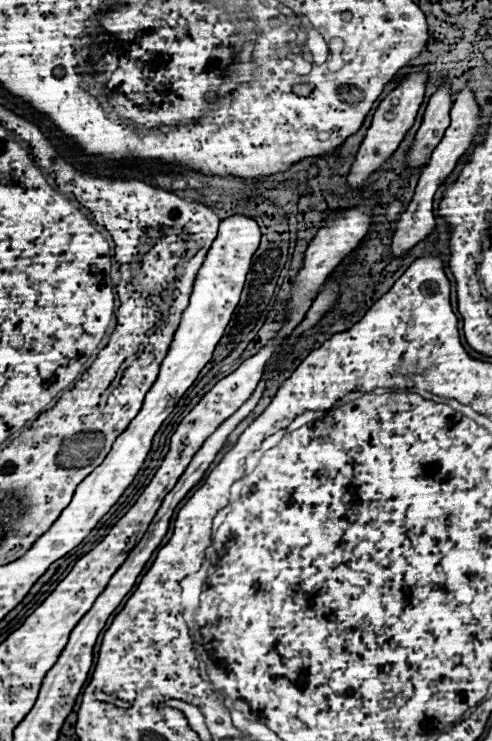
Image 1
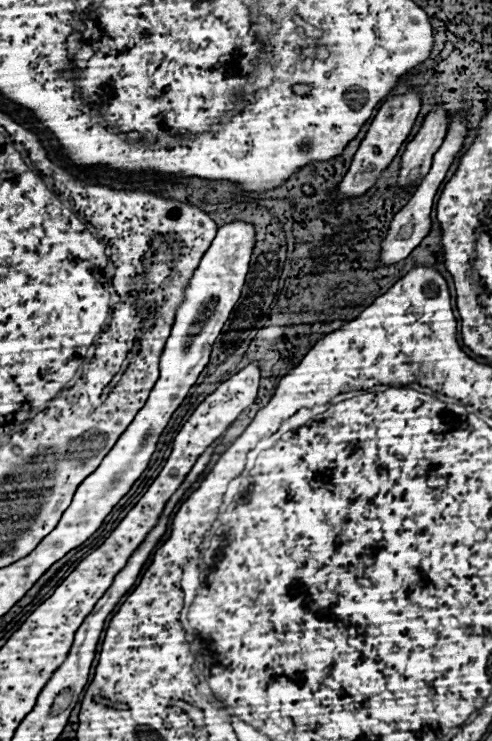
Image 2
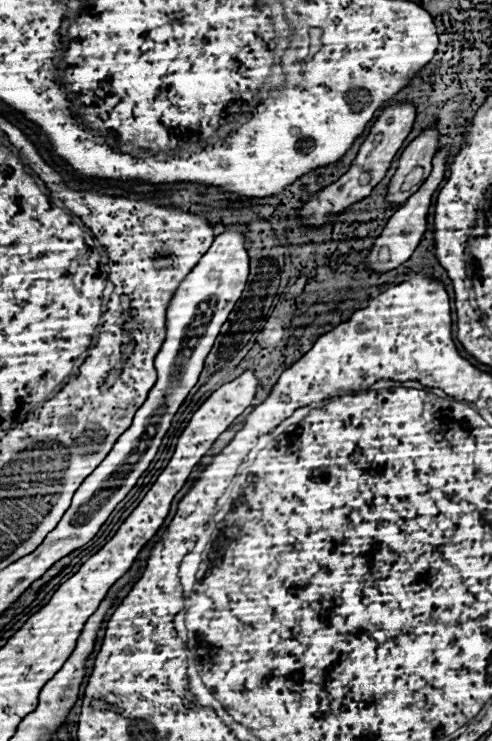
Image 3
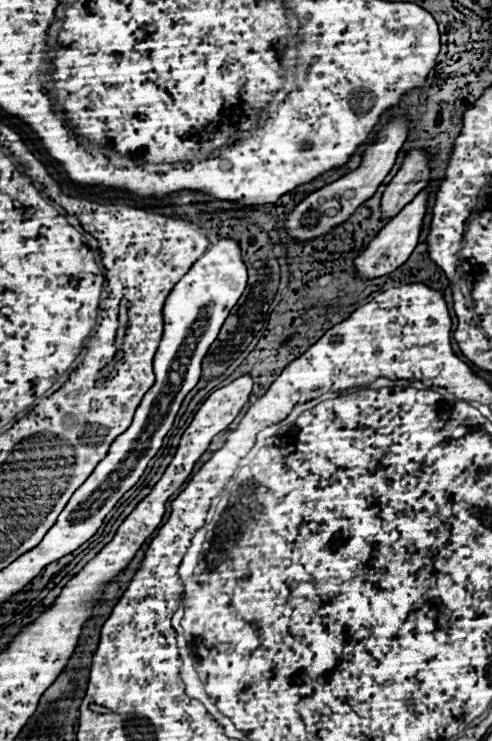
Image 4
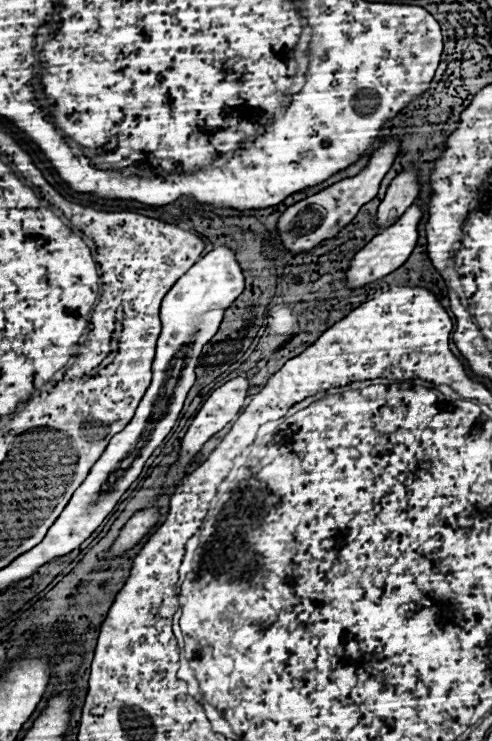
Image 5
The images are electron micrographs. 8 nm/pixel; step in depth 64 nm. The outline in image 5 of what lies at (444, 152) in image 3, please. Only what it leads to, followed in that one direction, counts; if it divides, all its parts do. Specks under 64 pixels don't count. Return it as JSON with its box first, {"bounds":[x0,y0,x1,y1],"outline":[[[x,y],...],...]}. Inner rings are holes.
{"bounds":[348,202,422,288],"outline":[[[416,202],[414,206],[410,206],[398,222],[394,222],[392,226],[388,226],[386,230],[382,230],[378,236],[374,236],[356,256],[354,260],[350,262],[350,270],[348,270],[348,286],[356,288],[356,286],[364,286],[364,284],[370,284],[378,278],[384,278],[388,276],[390,272],[394,272],[396,268],[400,268],[408,256],[412,254],[412,250],[416,248],[416,242],[418,242],[418,222],[422,218],[422,208],[420,204]]]}

